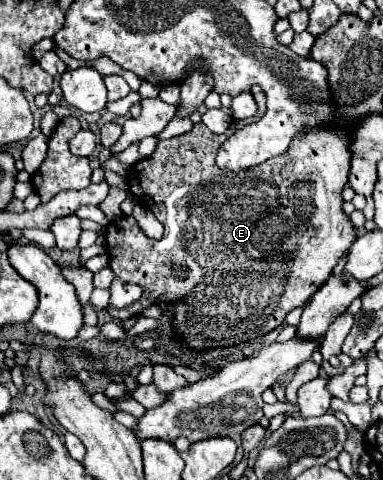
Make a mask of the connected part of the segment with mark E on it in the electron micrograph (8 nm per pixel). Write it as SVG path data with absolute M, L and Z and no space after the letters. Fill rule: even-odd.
M253 86L251 88L253 92L253 98L259 106L257 114L253 118L244 120L233 120L229 130L225 134L213 134L203 122L199 124L193 124L193 130L183 134L183 136L177 136L177 138L169 138L169 140L161 140L157 144L157 150L153 152L153 156L149 158L143 158L139 160L137 164L133 164L129 168L129 174L127 174L127 182L129 182L129 190L133 192L133 196L137 198L139 204L151 208L151 212L155 214L155 218L163 224L165 228L165 234L161 240L153 240L153 238L147 238L139 226L133 226L137 222L121 222L123 226L117 226L117 222L109 224L107 226L107 232L105 232L105 240L107 240L107 252L111 256L111 270L115 272L115 276L125 282L125 284L137 284L143 288L143 296L131 304L129 308L121 308L121 310L109 310L109 314L113 318L119 318L119 320L127 320L127 318L133 318L135 314L139 314L141 310L145 310L147 306L151 304L159 304L159 302L177 302L175 304L175 332L181 334L187 342L189 348L193 350L207 350L207 348L217 348L217 346L233 346L233 344L241 344L241 342L249 342L253 338L259 338L267 332L271 332L273 328L277 328L287 312L291 312L293 308L297 306L303 306L307 304L307 300L311 298L311 294L315 294L315 290L319 290L319 286L331 276L333 268L337 266L337 262L343 258L343 254L347 254L347 250L351 248L351 244L357 240L357 228L353 226L353 222L349 220L349 216L343 212L343 198L341 198L341 190L345 188L347 184L347 176L349 176L349 158L351 158L351 152L349 152L349 140L347 140L347 134L343 130L337 130L337 128L321 128L321 130L307 130L307 132L301 132L293 142L291 142L291 148L287 150L287 154L283 156L277 156L273 160L267 160L251 170L245 170L245 172L223 172L217 168L215 164L215 154L219 150L219 146L237 130L237 128L243 128L245 124L256 122L265 114L265 94L259 86Z

